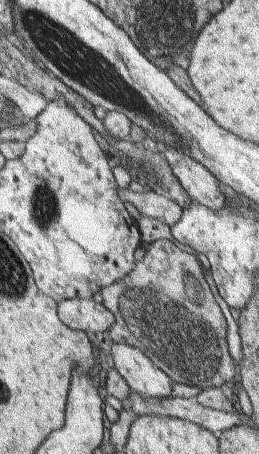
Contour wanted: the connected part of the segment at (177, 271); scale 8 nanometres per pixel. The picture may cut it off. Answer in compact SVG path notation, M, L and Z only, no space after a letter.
M154 240L146 249L144 258L135 262L134 269L127 276L122 276L121 280L101 289L103 306L115 318L112 338L122 340L124 336L124 340L132 340L134 334L134 338L144 344L141 352L174 384L196 384L202 388L231 385L237 380L238 367L229 354L226 320L211 292L210 284L207 284L206 276L203 276L202 268L199 267L198 256L194 255L194 251L186 252L186 248L178 248L174 240Z

